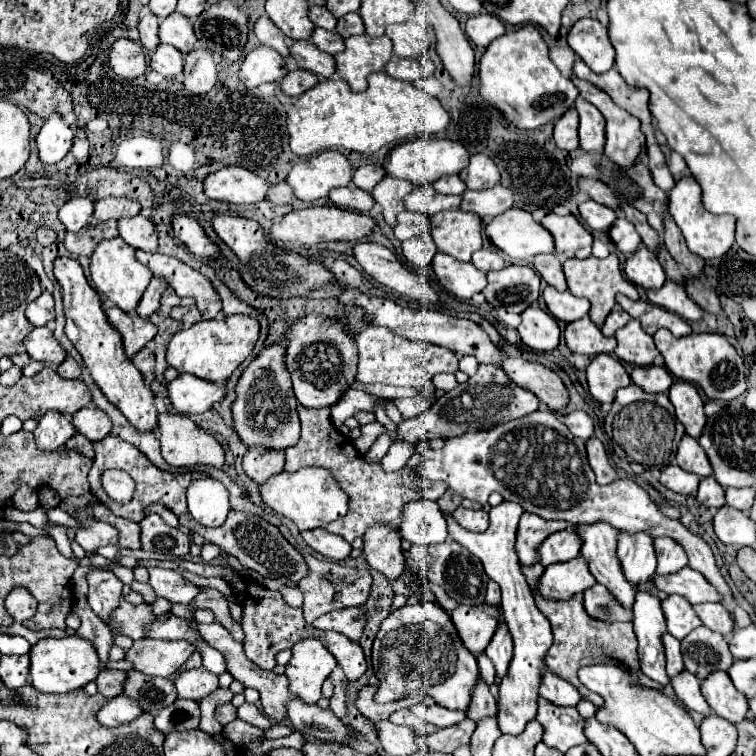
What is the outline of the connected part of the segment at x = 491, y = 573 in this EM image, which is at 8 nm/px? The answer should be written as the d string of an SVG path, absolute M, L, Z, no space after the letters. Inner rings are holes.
M503 500L499 506L491 508L491 524L481 534L461 528L451 514L447 516L449 538L453 538L461 546L465 546L473 556L477 556L483 562L487 576L491 580L495 580L503 592L501 608L503 608L505 622L511 630L513 644L515 644L513 660L509 664L507 676L499 684L497 720L499 720L499 728L503 734L521 734L525 730L525 724L535 718L537 700L539 700L539 686L541 686L543 672L545 672L545 654L553 644L551 624L535 606L531 588L521 572L521 564L519 564L517 554L515 554L515 532L517 532L517 524L519 524L519 518L523 512L525 510L517 502Z

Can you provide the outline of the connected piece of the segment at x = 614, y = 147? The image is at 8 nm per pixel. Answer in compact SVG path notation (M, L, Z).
M571 78L579 88L579 94L599 108L599 112L607 120L607 144L605 154L619 166L633 166L645 148L645 136L639 130L639 120L631 116L627 110L619 108L603 90L593 86L591 82Z

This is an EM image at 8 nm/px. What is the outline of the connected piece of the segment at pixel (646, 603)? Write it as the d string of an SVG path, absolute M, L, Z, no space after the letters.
M637 592L633 602L633 626L639 640L639 662L643 674L651 680L667 686L669 676L665 672L665 654L661 636L667 632L661 600L649 592Z

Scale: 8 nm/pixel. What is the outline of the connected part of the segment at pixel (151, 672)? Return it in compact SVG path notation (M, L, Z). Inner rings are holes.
M137 640L131 650L127 650L127 660L135 664L139 672L147 676L173 678L179 668L191 658L195 646L187 640Z

